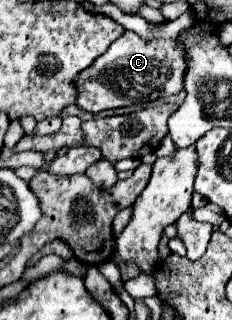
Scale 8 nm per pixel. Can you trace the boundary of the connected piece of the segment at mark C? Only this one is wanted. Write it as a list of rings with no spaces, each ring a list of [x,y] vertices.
[[[125,32],[117,38],[105,54],[101,54],[89,68],[75,76],[73,86],[77,90],[75,104],[85,112],[97,114],[109,108],[123,108],[141,102],[153,102],[165,96],[179,94],[183,90],[183,76],[187,70],[187,58],[183,48],[173,40],[143,40],[135,32]]]

